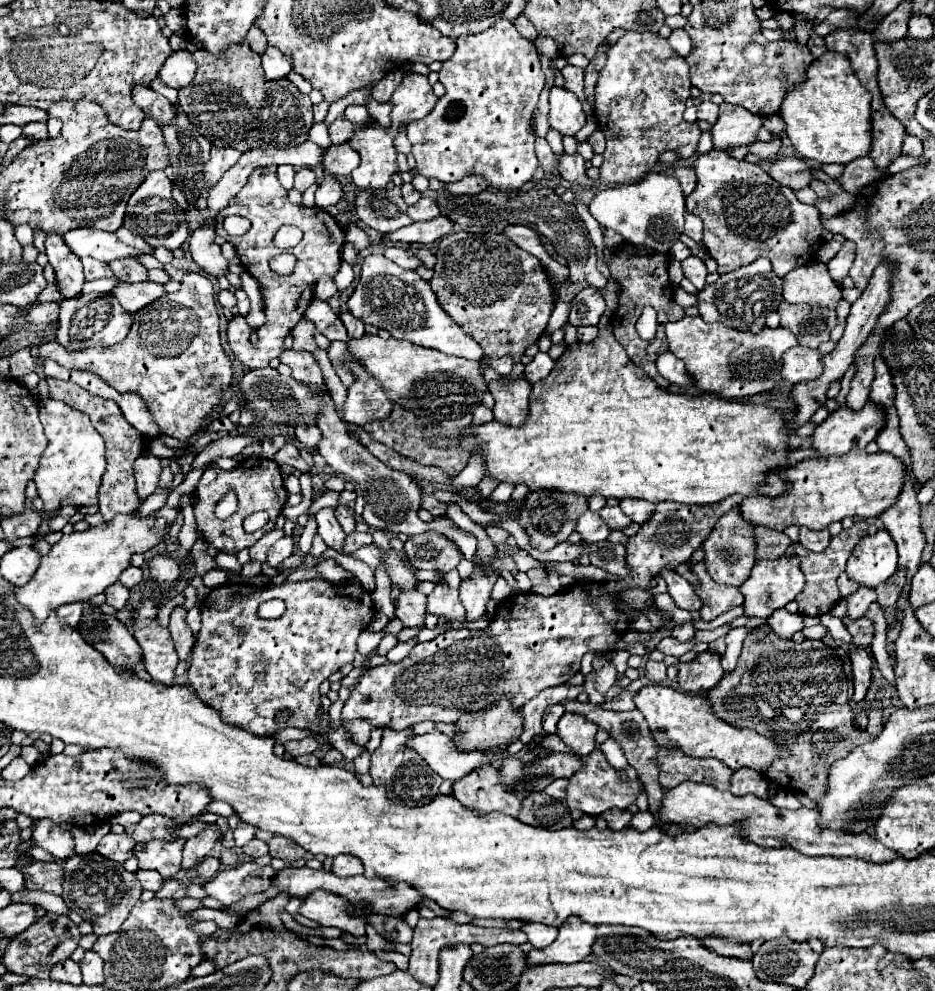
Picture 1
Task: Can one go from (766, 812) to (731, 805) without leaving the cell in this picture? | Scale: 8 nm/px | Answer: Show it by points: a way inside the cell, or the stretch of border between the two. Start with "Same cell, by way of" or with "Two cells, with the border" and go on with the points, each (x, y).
Same cell, by way of (748, 805)

